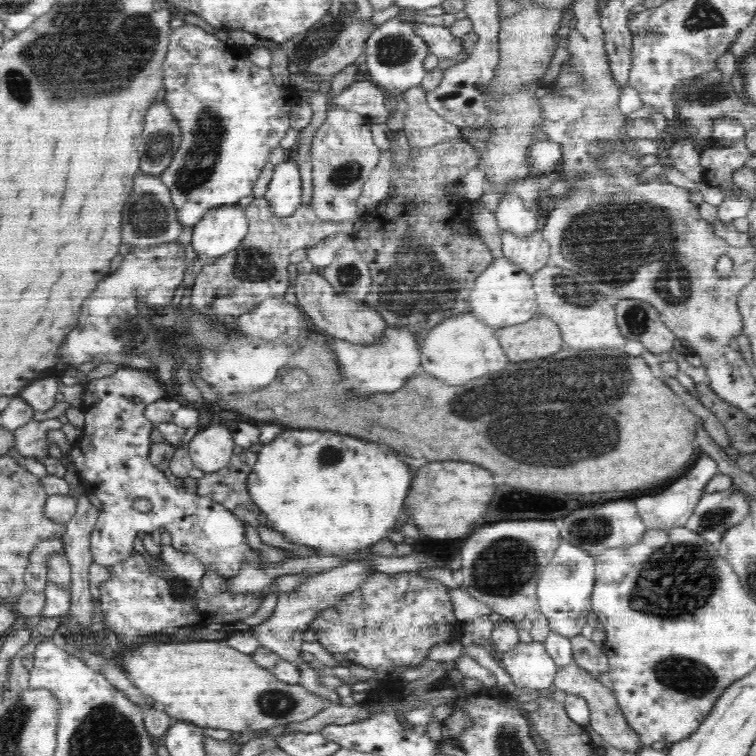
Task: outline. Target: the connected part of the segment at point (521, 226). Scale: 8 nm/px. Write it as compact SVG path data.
M515 194L499 198L495 217L502 231L512 232L519 238L528 238L538 230L538 218L534 209L528 210L522 198Z

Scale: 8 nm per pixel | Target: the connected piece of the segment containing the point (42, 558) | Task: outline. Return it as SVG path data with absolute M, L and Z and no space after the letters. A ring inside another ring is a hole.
M46 538L30 553L24 580L27 589L36 593L43 592L47 576L47 560L52 553L64 553L61 538Z

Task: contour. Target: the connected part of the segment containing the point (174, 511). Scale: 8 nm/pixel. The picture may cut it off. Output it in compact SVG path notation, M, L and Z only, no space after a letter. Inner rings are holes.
M122 368L108 378L88 381L83 387L83 403L80 410L84 411L85 423L81 428L80 440L76 439L72 444L76 449L72 449L70 453L79 474L80 486L86 493L96 495L101 502L94 530L90 533L93 559L104 566L115 565L135 551L132 543L138 532L152 533L156 529L166 528L172 535L172 547L180 552L196 555L206 567L206 571L214 569L219 574L232 578L238 574L241 562L246 559L258 565L270 565L258 557L246 543L243 522L232 511L208 496L200 496L197 492L189 494L182 486L175 487L168 481L163 471L150 462L148 456L150 446L153 444L150 434L156 424L146 418L144 408L151 402L162 399L164 396L162 386L161 382L154 380L154 376L148 370ZM135 498L150 498L154 508L148 514L136 512L132 508Z

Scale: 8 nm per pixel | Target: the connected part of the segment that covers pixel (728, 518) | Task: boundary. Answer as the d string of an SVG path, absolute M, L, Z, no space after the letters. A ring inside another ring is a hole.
M734 484L722 492L706 492L685 526L716 545L728 528L735 527L748 514L749 506L738 492L740 489Z

